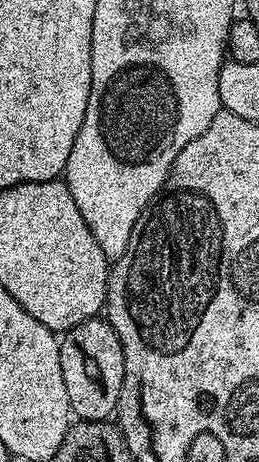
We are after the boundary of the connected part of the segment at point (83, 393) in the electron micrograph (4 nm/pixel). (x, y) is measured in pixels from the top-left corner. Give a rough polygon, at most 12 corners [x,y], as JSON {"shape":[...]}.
{"shape":[[108,318],[60,336],[70,412],[105,421],[125,380]]}

